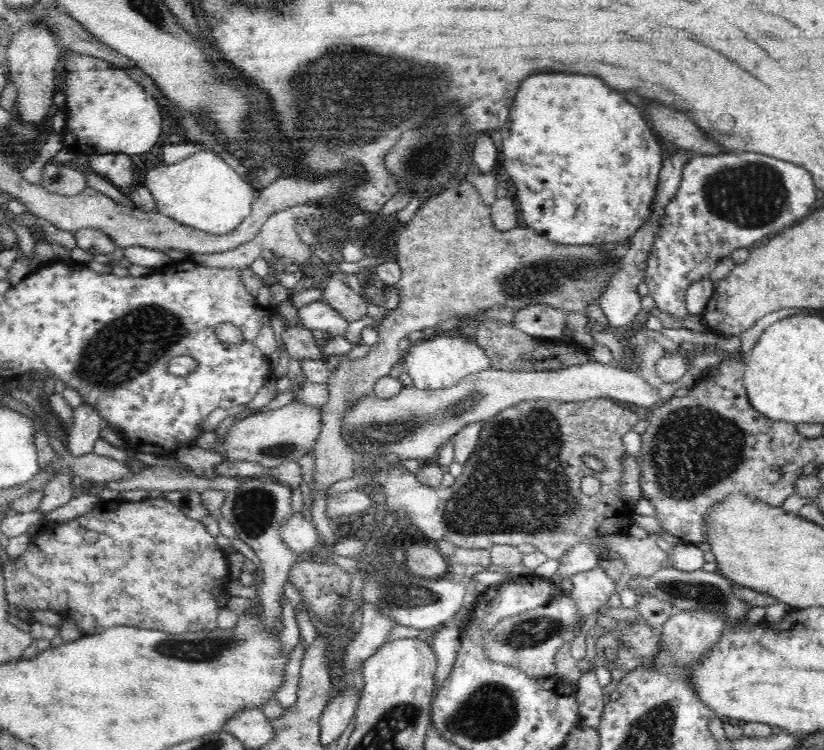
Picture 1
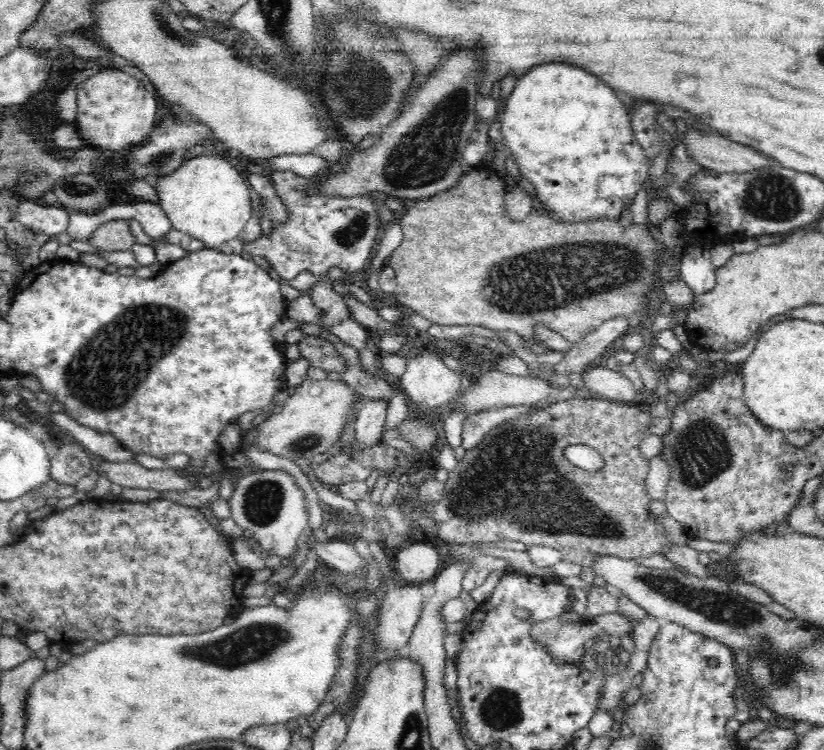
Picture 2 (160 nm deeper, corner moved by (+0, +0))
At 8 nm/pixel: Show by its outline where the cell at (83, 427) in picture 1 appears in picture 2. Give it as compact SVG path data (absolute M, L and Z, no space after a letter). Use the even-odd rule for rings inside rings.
M79 442L64 444L51 456L51 479L59 484L76 486L91 469L87 449Z

